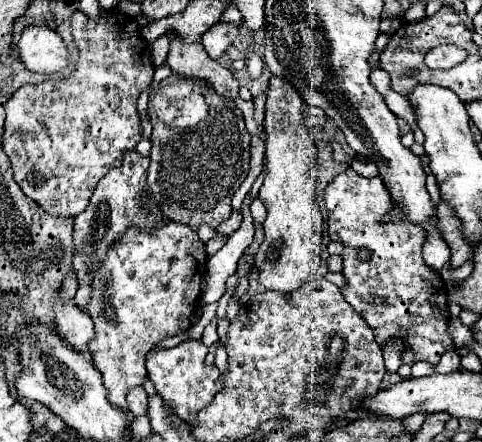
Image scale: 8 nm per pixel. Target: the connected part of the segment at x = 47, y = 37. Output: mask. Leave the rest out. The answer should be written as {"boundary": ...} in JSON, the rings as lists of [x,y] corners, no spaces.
{"boundary":[[[46,25],[24,27],[16,49],[24,67],[34,73],[56,73],[68,63],[64,41]]]}

